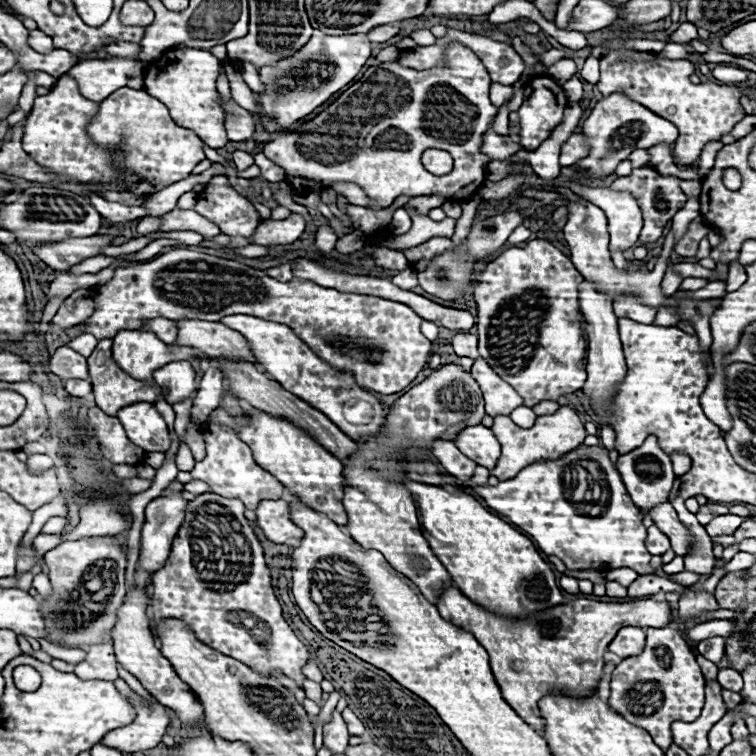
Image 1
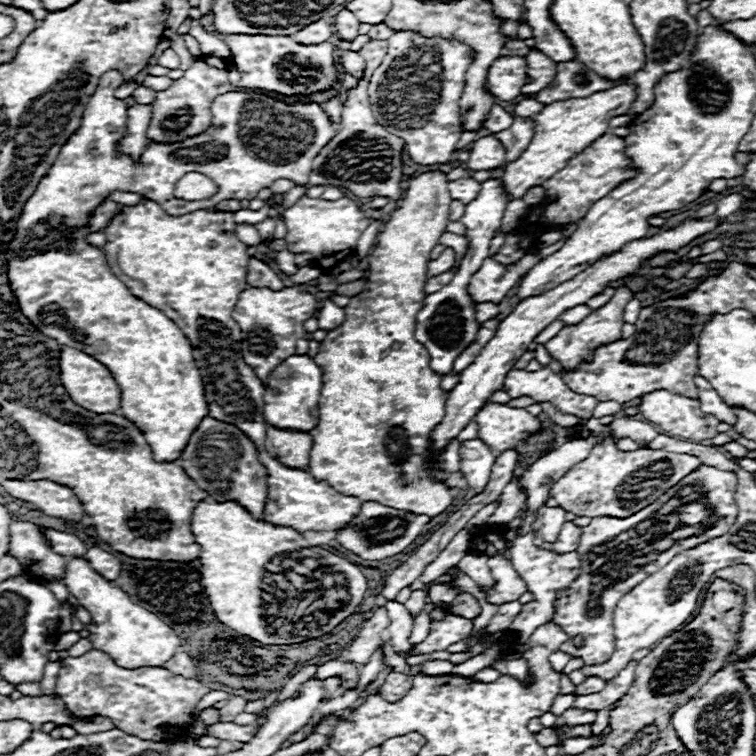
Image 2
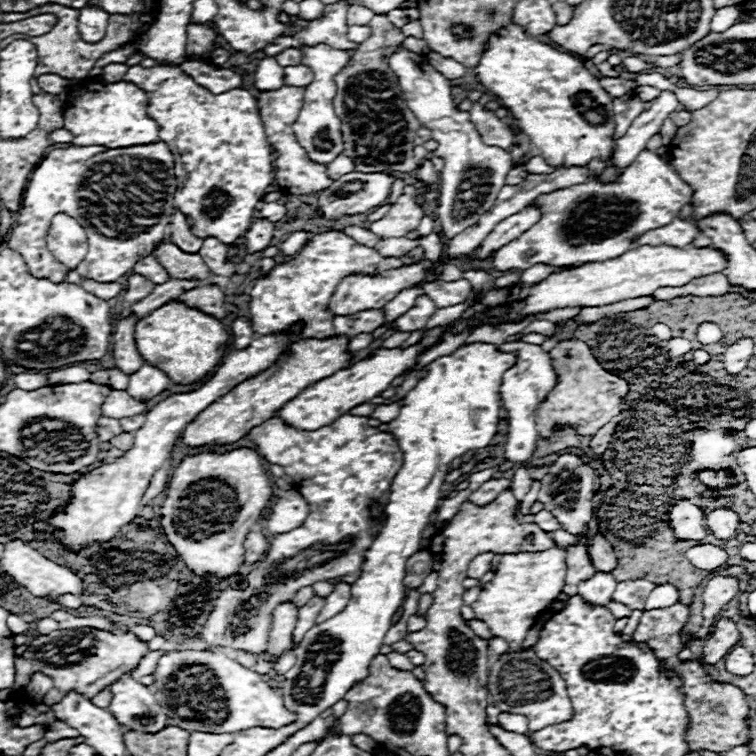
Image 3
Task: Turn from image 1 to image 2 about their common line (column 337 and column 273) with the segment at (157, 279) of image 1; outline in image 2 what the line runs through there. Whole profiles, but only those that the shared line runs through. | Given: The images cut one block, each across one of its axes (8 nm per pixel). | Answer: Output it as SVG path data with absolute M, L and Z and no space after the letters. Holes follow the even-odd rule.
M248 288L240 294L238 306L234 306L234 320L242 328L242 356L262 380L274 370L274 366L296 352L296 340L306 336L304 322L310 320L315 311L316 306L310 309L310 294L296 288Z

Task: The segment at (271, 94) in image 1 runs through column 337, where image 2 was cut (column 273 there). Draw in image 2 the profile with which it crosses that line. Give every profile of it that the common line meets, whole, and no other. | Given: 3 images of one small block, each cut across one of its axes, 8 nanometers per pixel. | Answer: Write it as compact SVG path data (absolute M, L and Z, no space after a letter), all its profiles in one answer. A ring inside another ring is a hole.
M230 34L224 42L232 50L232 62L242 74L240 86L248 90L268 90L284 96L308 96L314 92L328 92L340 82L340 70L334 62L336 46L332 42L322 44L298 44L292 36L250 36Z

